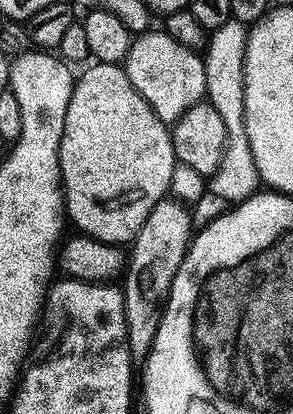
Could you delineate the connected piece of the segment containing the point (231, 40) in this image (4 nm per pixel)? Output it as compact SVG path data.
M231 18L227 25L219 25L219 29L208 36L207 46L203 51L207 101L215 109L215 113L219 113L223 126L227 128L225 152L219 161L219 169L208 176L207 191L210 196L213 194L215 198L222 199L225 205L236 205L242 199L256 195L261 183L259 169L255 169L255 156L251 154L251 141L247 141L245 124L245 50L248 40L246 24Z

